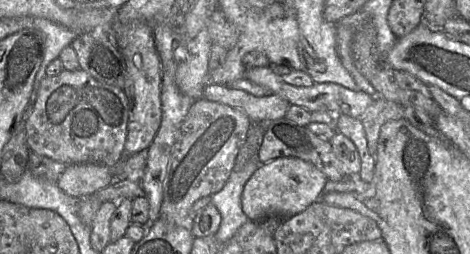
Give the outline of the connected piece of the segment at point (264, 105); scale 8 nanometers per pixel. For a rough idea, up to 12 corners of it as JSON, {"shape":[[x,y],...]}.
{"shape":[[209,83],[204,99],[242,110],[251,121],[285,116],[289,102]]}

